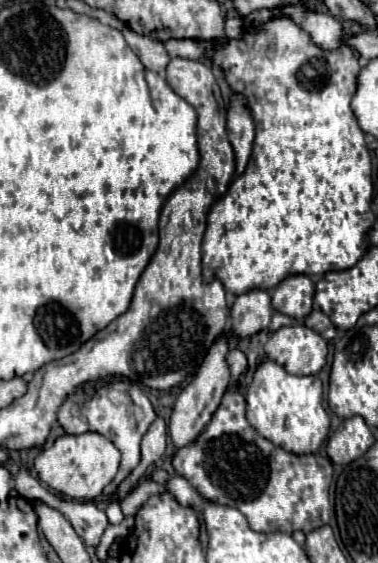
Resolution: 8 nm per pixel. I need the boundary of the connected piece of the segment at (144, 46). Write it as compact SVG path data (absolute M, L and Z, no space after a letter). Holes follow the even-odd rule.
M129 27L123 29L123 35L125 35L127 45L133 51L135 51L135 41L137 41L137 55L147 69L165 69L167 67L169 57L165 53L165 47L161 47L161 43L147 39L147 37L141 37L141 35L135 35L133 31L129 31ZM149 43L151 43L151 47L149 47Z

